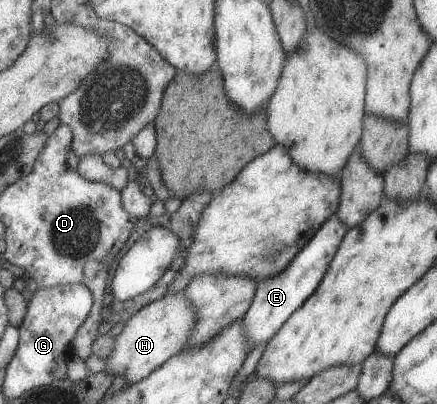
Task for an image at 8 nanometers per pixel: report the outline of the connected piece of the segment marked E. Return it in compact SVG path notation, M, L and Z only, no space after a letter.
M336 213L330 215L319 229L315 230L314 236L291 258L282 272L256 283L252 302L242 317L242 328L250 349L258 343L266 343L287 317L317 289L346 230L346 225L336 216Z

